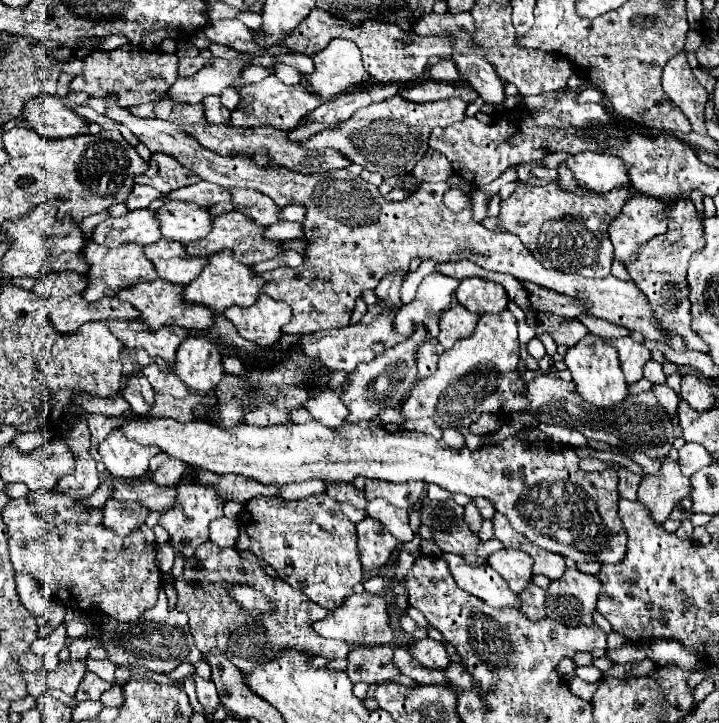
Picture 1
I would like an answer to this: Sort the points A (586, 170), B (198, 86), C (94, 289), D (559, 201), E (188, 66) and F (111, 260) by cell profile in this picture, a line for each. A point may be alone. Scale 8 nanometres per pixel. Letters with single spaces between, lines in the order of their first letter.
A
B
C F
D
E

